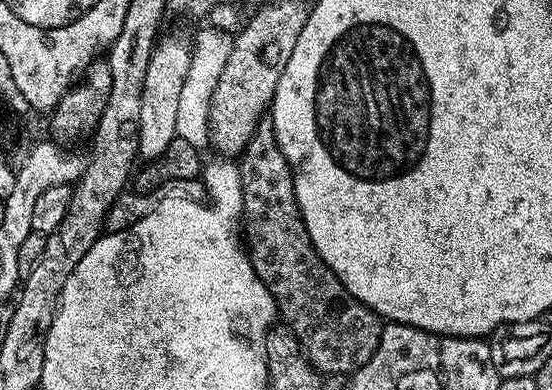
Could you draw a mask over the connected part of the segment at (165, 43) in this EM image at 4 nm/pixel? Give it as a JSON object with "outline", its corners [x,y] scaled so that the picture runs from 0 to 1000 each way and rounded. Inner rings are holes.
{"outline":[[[288,92],[272,156],[264,167],[264,218],[257,218],[257,290],[254,292],[254,392],[261,413],[284,408],[301,392],[301,372],[319,354],[322,321],[322,249],[330,238],[330,208],[337,203],[337,177],[344,177],[348,113],[342,92]]]}

